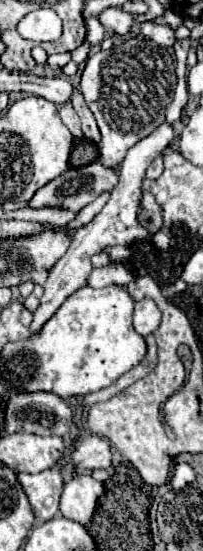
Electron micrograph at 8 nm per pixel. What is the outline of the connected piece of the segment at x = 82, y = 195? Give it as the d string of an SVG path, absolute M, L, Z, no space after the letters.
M97 160L81 168L69 168L67 172L39 188L29 200L29 208L51 206L79 212L101 192L113 190L115 184L117 172L109 172L109 168L103 168Z

